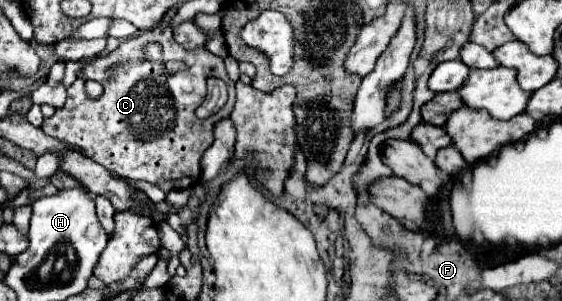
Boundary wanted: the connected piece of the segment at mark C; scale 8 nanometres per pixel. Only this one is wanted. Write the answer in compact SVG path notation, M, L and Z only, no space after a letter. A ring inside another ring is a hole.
M153 27L143 31L139 37L123 41L115 51L107 55L99 55L95 61L87 63L81 69L81 75L75 83L67 89L67 103L63 109L57 109L51 119L45 119L43 131L49 137L55 137L71 147L77 147L85 157L93 159L95 163L103 165L111 173L119 177L133 179L133 181L147 181L163 191L171 189L187 189L195 185L201 177L201 157L205 149L213 143L213 127L217 121L227 119L233 111L235 103L235 83L227 77L225 65L221 57L215 57L207 49L193 49L185 51L181 45L175 45L171 27ZM147 43L159 43L163 49L161 61L147 59L141 49ZM179 59L185 61L191 69L209 69L213 77L219 77L229 87L229 103L211 119L199 119L195 111L177 111L171 101L171 95L165 89L165 69L163 63ZM113 65L115 73L109 75ZM93 79L99 81L105 91L101 99L91 101L85 95L85 81Z

